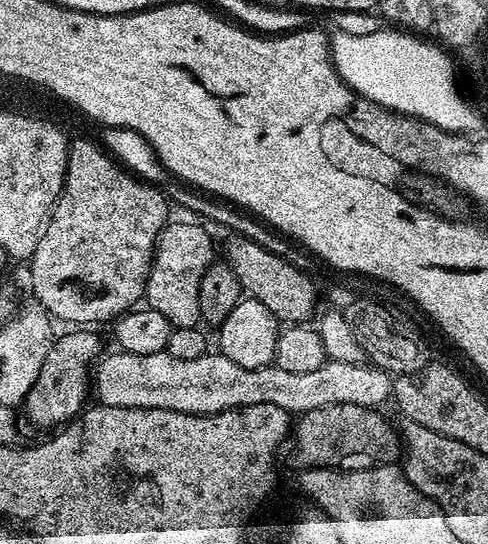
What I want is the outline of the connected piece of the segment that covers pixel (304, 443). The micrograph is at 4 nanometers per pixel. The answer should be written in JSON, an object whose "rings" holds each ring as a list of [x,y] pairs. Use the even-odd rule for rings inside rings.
{"rings":[[[346,402],[303,412],[297,418],[297,425],[295,422],[292,435],[292,442],[296,445],[294,459],[299,463],[298,467],[332,467],[354,454],[367,454],[379,464],[397,462],[402,455],[401,436],[380,413],[375,408]]]}

